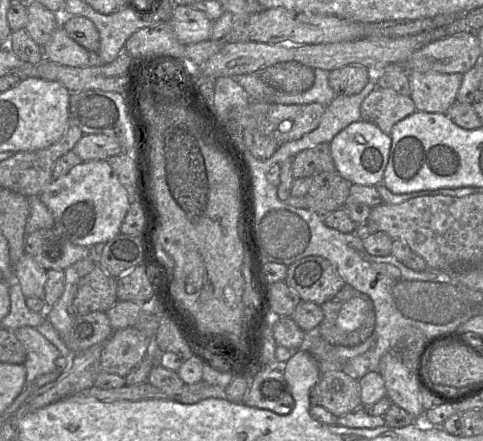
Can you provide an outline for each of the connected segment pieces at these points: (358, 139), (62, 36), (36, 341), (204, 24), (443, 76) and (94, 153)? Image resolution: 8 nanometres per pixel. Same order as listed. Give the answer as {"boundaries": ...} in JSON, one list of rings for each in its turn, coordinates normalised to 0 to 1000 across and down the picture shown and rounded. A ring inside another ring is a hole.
{"boundaries":[[[[745,270],[706,295],[683,322],[696,390],[725,417],[778,422],[793,413],[810,311],[770,277]]],[[[122,57],[104,91],[87,104],[89,132],[106,141],[147,152],[207,150],[211,141],[201,118],[184,116],[147,88]]],[[[43,741],[29,755],[54,796],[54,873],[64,875],[68,893],[95,868],[122,857],[128,841],[116,837],[114,819],[126,805],[120,791],[68,741]]],[[[364,11],[350,54],[381,102],[433,91],[441,61],[441,48],[393,11]]],[[[847,163],[861,249],[921,259],[944,229],[959,168]]],[[[172,304],[149,340],[170,365],[222,363],[255,347],[246,317],[219,304]]]]}

